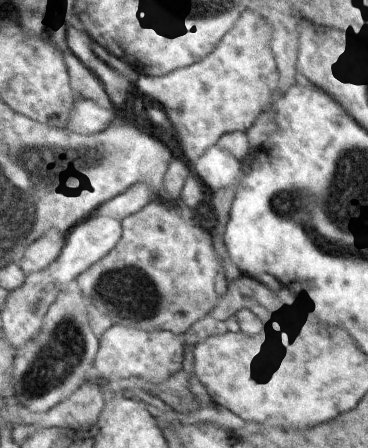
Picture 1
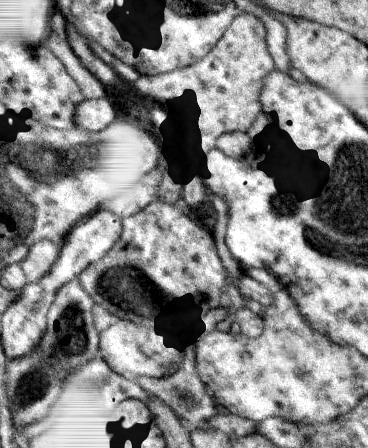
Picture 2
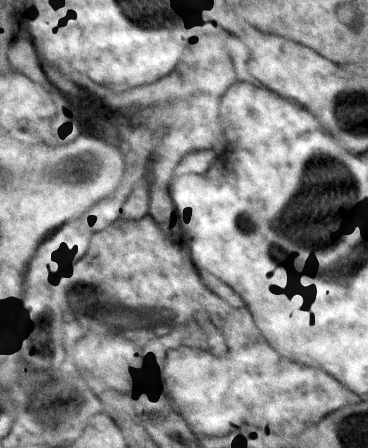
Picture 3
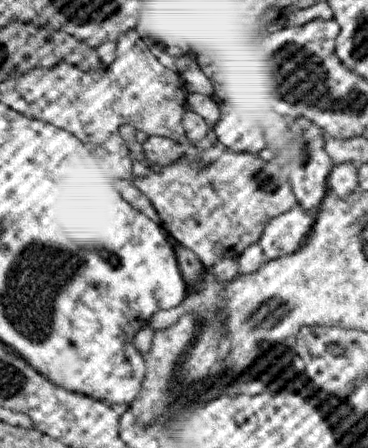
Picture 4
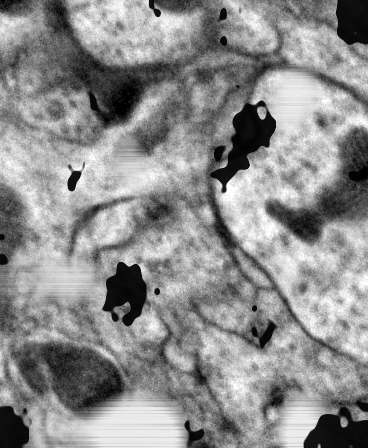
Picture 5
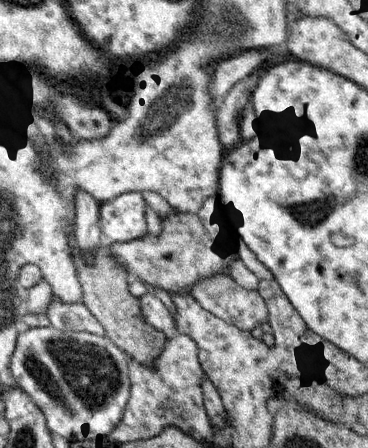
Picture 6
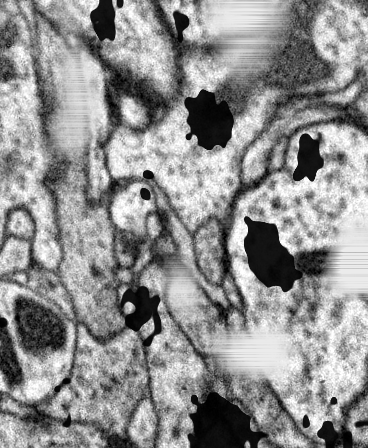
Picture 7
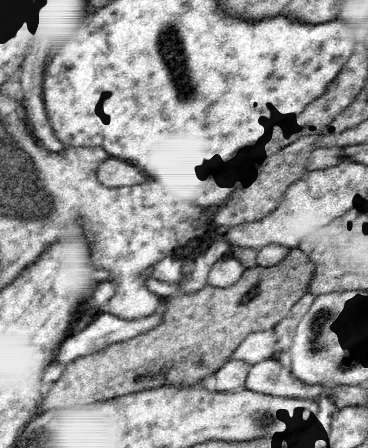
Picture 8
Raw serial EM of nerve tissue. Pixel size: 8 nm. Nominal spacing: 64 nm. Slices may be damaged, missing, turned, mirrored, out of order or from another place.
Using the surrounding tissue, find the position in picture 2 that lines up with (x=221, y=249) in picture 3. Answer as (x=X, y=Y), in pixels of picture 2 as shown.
(x=255, y=233)

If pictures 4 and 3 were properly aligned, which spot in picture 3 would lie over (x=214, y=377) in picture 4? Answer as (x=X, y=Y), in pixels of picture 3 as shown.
(x=148, y=103)

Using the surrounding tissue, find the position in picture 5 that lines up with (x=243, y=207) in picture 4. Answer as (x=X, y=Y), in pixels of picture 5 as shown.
(x=144, y=255)

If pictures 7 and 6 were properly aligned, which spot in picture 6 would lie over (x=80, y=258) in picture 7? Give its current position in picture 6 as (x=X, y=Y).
(x=101, y=285)

